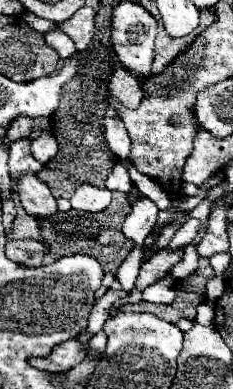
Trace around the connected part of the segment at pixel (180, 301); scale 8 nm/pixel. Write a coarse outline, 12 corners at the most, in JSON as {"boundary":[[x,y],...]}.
{"boundary":[[207,258],[187,280],[177,280],[173,304],[137,302],[123,312],[151,312],[167,322],[195,318],[213,276]]}

